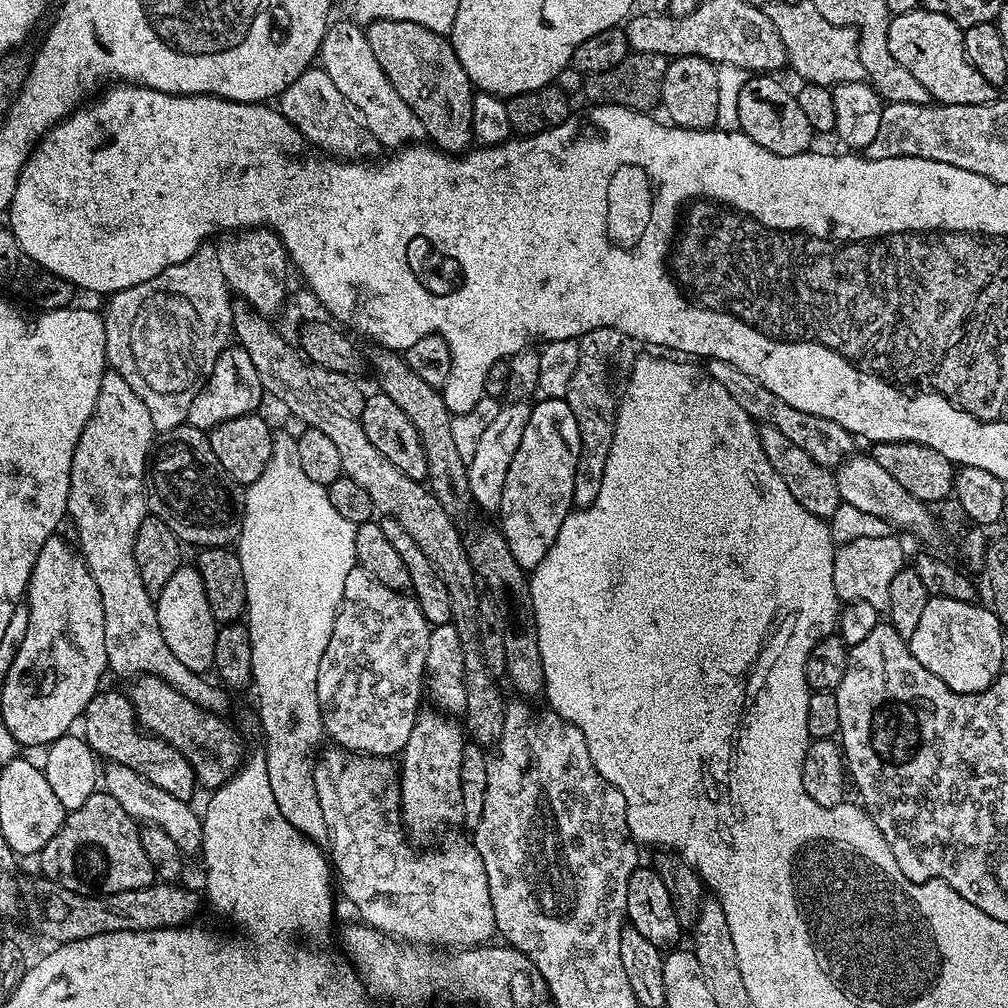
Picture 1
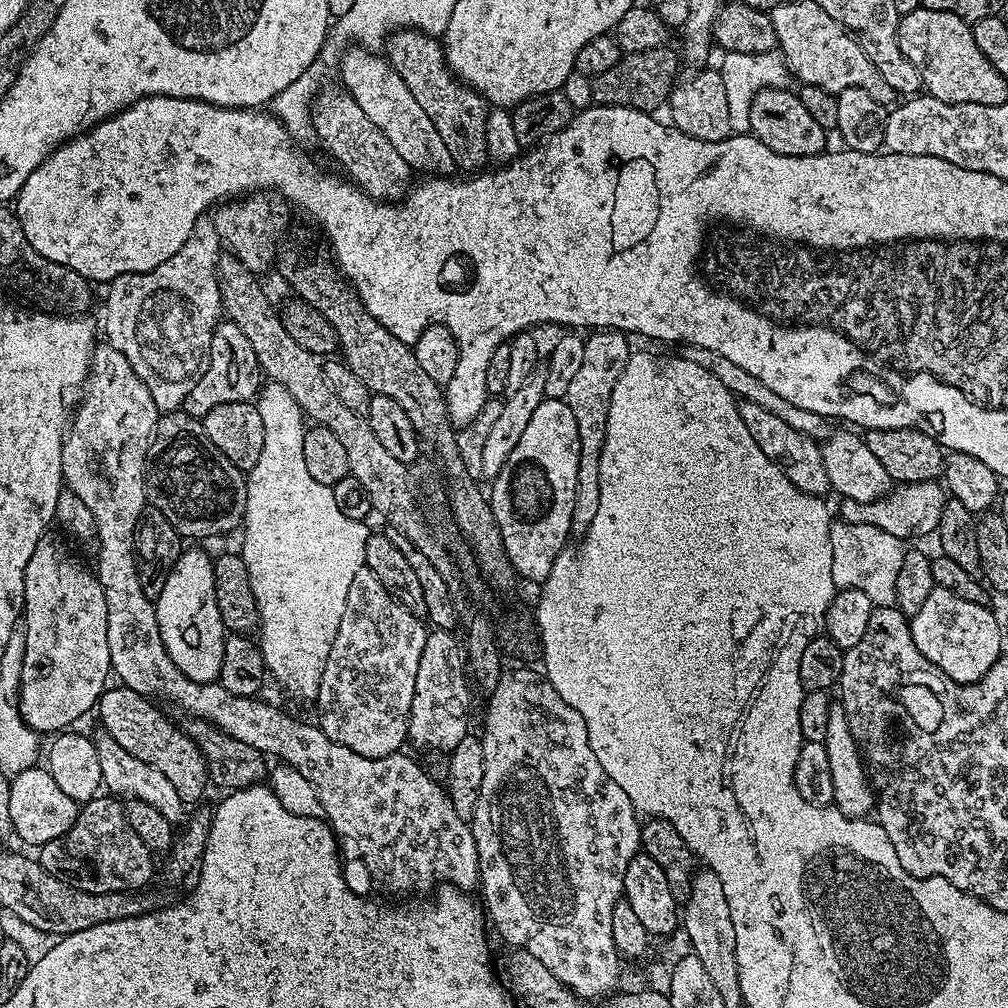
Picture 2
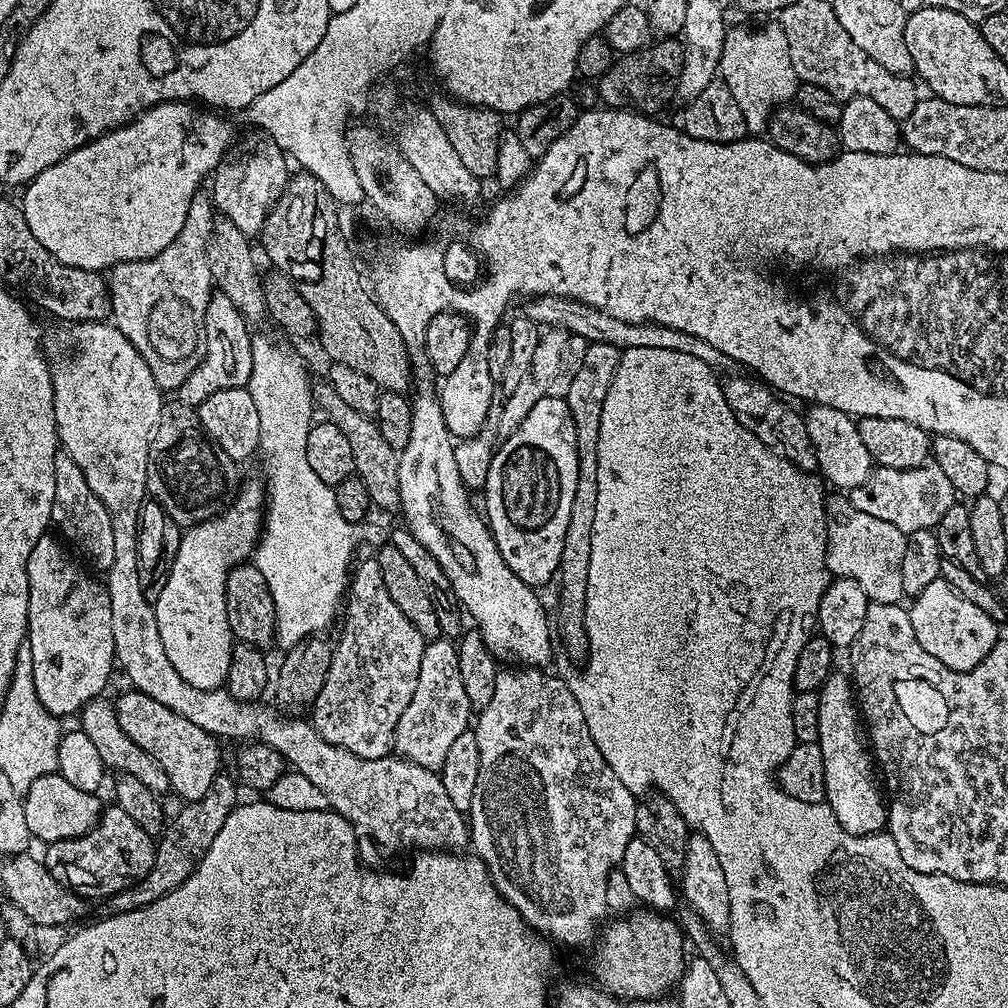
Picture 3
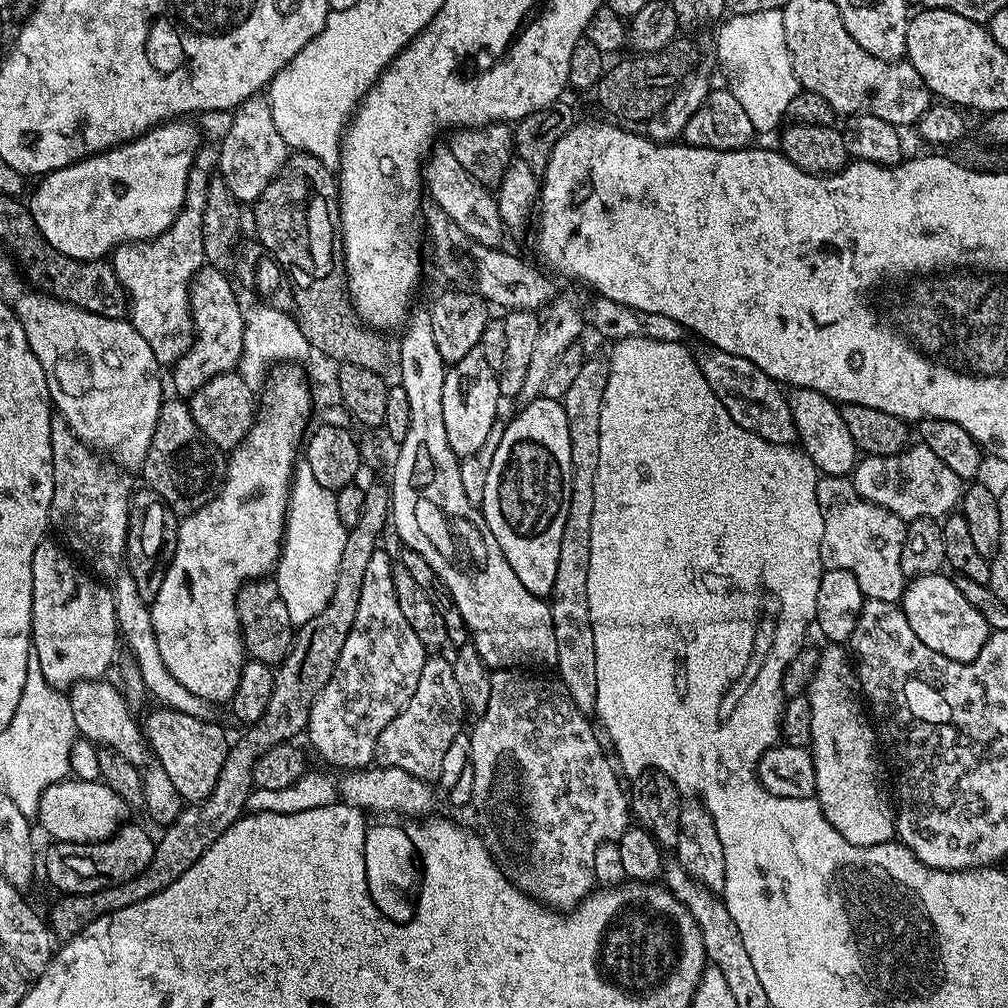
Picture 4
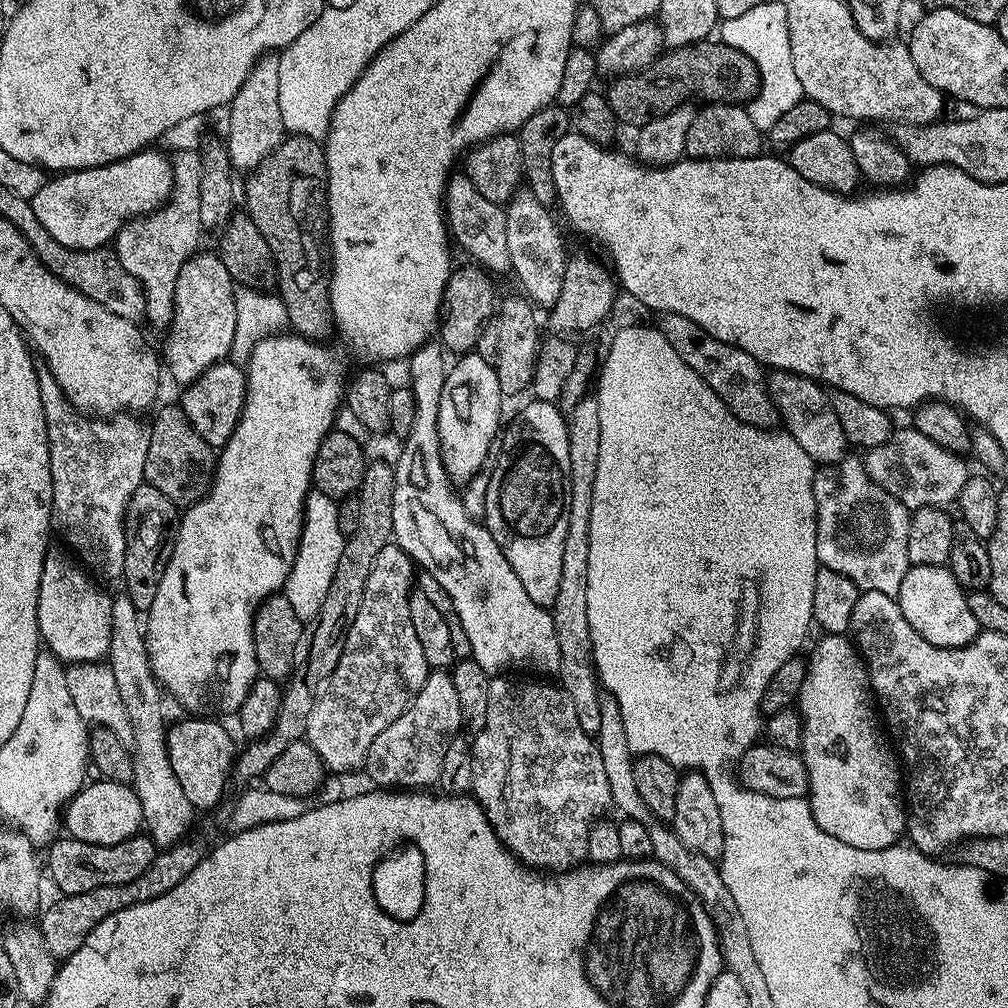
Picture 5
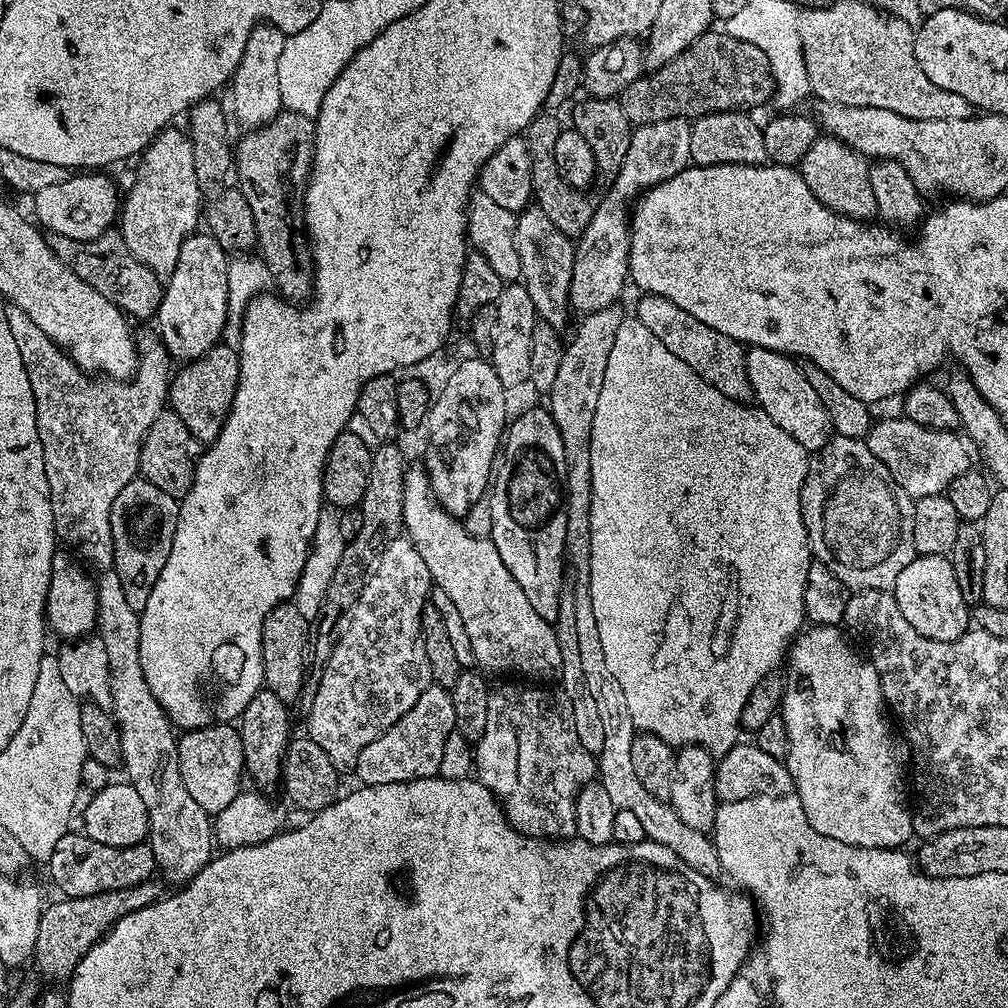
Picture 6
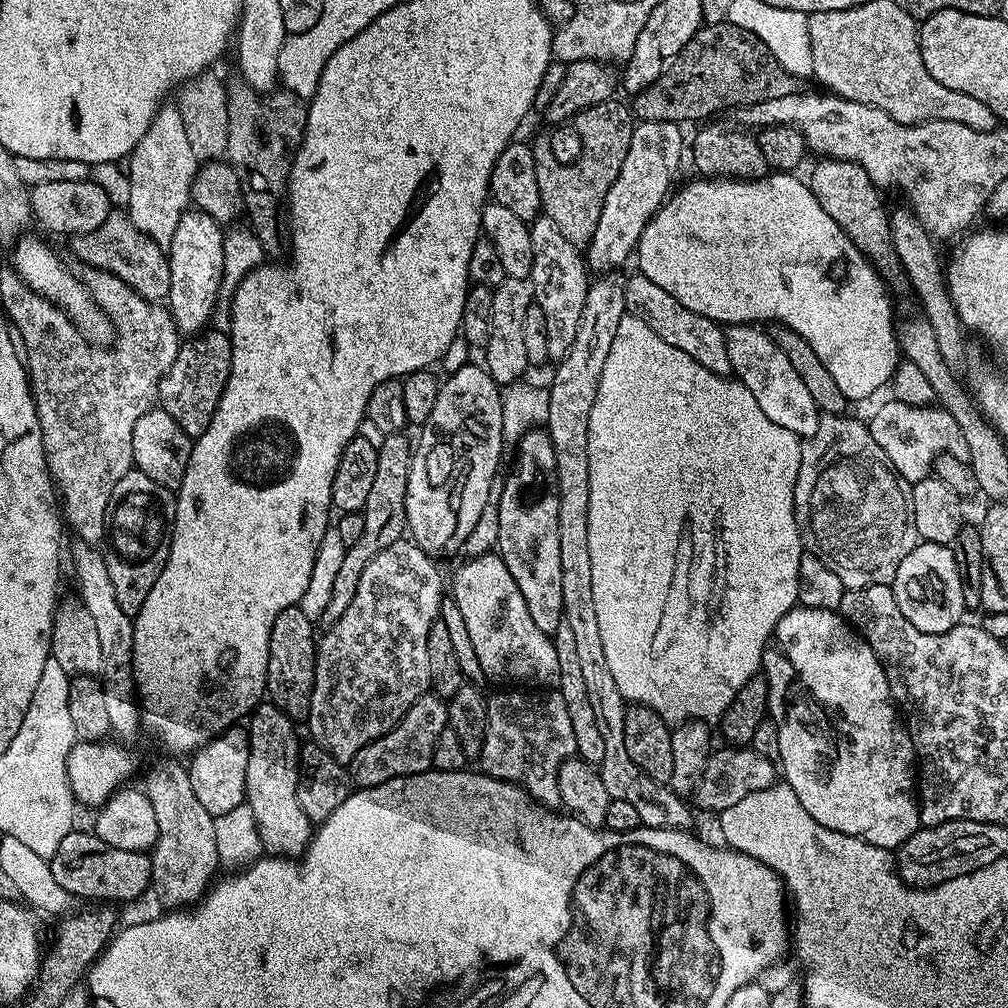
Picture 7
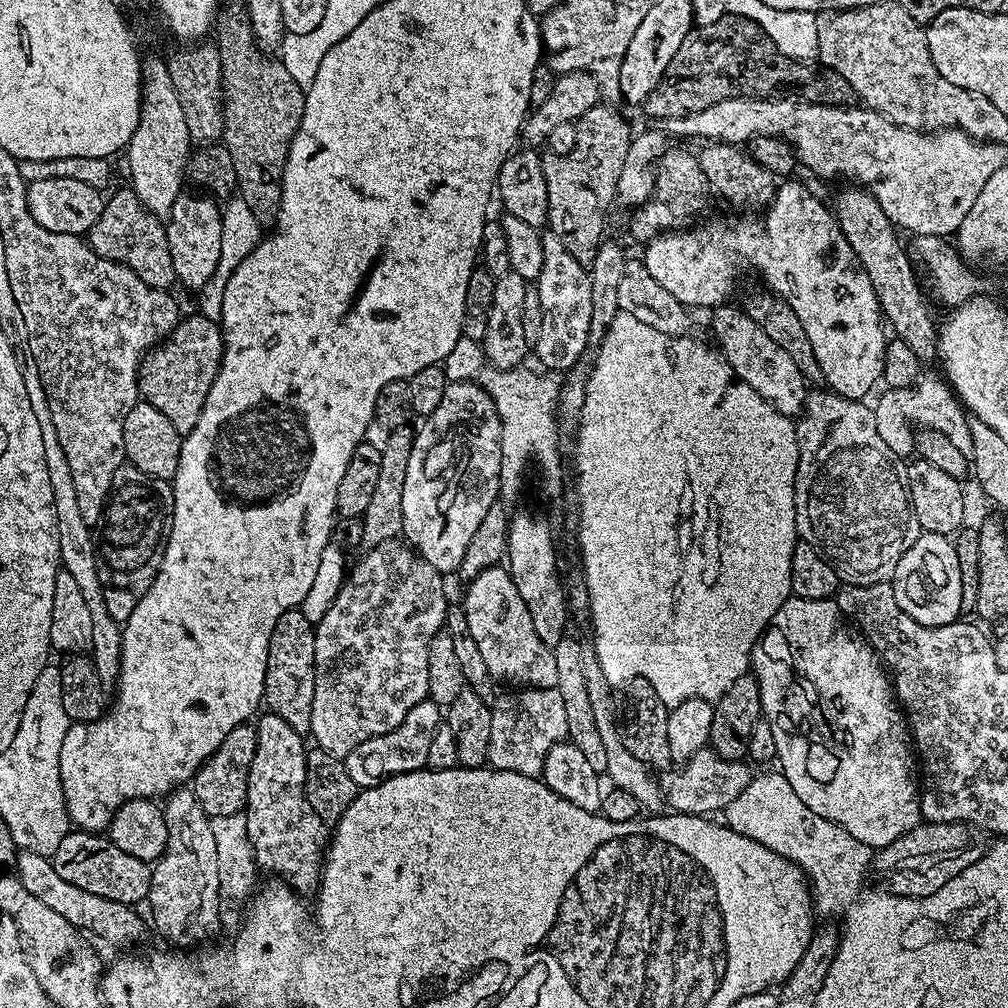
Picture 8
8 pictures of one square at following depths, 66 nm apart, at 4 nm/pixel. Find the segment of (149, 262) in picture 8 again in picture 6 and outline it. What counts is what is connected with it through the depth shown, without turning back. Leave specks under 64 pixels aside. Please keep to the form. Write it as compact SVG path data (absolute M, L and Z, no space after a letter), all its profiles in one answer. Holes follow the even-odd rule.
M109 230L93 240L75 240L59 236L56 232L48 232L46 239L50 250L54 250L64 265L74 270L78 278L94 286L94 290L98 290L98 294L105 296L111 304L119 306L120 311L133 321L151 321L155 317L164 297L164 284L161 277L154 274L154 270L139 264L134 254L126 250L126 242L120 237L119 231Z

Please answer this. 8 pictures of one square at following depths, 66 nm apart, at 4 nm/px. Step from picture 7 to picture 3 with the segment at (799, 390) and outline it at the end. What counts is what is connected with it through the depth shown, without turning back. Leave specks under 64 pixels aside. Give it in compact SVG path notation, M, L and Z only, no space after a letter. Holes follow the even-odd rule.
M813 404L803 413L806 434L810 434L810 442L814 446L816 468L819 475L836 490L851 490L864 486L874 469L874 461L870 450L862 443L858 435L856 420L842 410L834 410L825 404Z

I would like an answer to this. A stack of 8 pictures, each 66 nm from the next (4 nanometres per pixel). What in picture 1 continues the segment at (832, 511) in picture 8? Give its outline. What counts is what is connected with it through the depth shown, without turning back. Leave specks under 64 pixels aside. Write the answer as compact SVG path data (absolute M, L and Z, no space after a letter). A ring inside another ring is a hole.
M895 535L882 538L856 538L849 544L839 545L834 558L834 590L844 602L870 602L870 606L887 610L890 606L890 582L906 566L904 548L896 541Z

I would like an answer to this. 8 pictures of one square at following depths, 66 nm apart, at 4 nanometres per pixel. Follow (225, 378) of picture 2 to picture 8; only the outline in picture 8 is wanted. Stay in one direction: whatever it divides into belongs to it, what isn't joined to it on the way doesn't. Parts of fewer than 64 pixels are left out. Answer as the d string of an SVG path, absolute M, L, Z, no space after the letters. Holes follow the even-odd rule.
M181 194L166 217L168 241L170 242L170 258L174 258L174 274L177 281L188 288L199 290L210 282L210 274L218 267L218 258L222 255L222 208L211 195L188 196Z

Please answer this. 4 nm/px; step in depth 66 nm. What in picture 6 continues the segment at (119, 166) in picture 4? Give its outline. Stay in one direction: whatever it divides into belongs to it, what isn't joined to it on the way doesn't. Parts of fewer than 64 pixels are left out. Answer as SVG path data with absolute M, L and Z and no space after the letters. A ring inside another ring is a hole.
M73 174L70 179L58 186L46 186L46 190L35 193L34 200L37 216L35 219L41 229L75 240L93 240L109 231L117 223L118 209L122 203L121 197L116 197L115 186L104 177L104 174Z

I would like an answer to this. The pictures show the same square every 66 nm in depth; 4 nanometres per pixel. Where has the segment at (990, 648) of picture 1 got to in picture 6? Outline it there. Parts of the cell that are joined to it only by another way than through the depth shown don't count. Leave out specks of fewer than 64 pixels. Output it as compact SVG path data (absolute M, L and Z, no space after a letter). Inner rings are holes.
M917 555L910 566L898 574L894 595L898 610L902 610L902 618L906 618L906 622L926 638L950 642L969 631L970 605L962 598L962 590L958 590L958 581L954 578L952 562L947 555Z

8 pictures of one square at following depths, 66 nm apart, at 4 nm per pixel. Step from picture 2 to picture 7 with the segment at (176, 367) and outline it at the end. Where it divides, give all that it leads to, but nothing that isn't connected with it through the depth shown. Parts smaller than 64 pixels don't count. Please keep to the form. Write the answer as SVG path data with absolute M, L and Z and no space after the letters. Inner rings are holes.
M168 102L161 106L150 122L150 130L142 134L142 142L134 146L131 156L127 157L128 164L128 205L126 211L130 222L143 234L149 236L155 244L167 246L170 238L174 238L174 230L182 214L189 211L191 201L191 184L196 178L198 161L190 141L186 138L186 130L182 127L182 114L175 103Z

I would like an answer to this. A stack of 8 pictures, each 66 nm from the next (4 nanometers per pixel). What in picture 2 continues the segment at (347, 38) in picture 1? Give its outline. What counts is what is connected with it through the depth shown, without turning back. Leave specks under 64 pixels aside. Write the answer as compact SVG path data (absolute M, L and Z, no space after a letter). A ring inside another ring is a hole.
M352 46L340 60L340 76L344 79L343 87L352 96L354 102L362 108L363 113L374 122L382 133L386 134L391 145L402 154L412 170L421 168L424 174L448 174L454 165L450 150L442 143L442 137L430 122L426 110L418 106L414 94L410 94L406 82L388 63L383 55L375 56L375 51L364 46Z

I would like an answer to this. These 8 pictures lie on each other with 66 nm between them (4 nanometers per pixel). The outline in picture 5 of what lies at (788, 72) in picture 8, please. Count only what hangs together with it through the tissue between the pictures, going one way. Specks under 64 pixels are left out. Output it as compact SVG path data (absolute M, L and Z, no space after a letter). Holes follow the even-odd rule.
M715 39L700 40L696 44L688 44L685 48L674 48L665 51L659 60L655 60L643 72L630 72L626 76L617 76L606 88L606 95L610 102L610 110L614 110L617 121L621 125L633 124L633 129L639 130L654 116L661 116L674 110L680 104L695 101L695 96L700 102L719 102L721 104L743 105L753 99L760 89L760 72L746 54L731 48Z

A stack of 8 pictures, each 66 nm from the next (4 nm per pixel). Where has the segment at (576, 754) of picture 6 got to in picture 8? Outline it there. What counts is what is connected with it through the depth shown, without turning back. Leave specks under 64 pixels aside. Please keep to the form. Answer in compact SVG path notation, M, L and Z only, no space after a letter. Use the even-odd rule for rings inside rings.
M556 687L504 690L491 701L490 707L488 764L493 768L539 777L549 750L555 744L568 740L566 706L562 702L562 694Z

